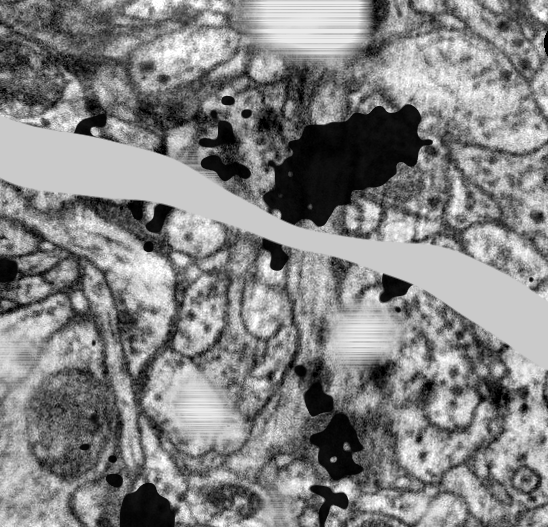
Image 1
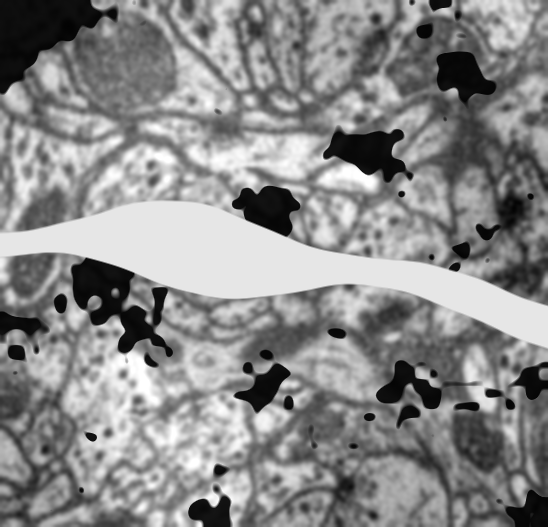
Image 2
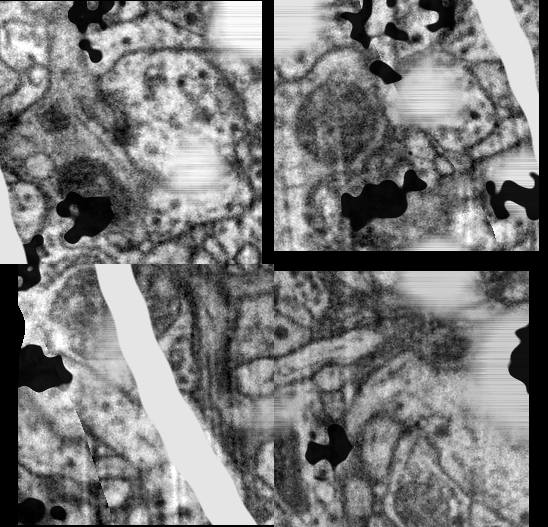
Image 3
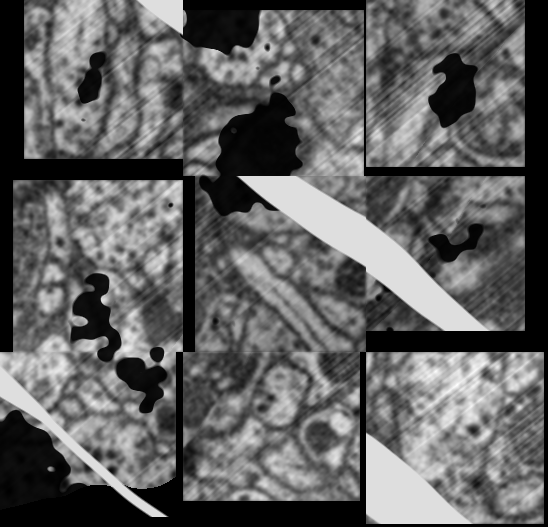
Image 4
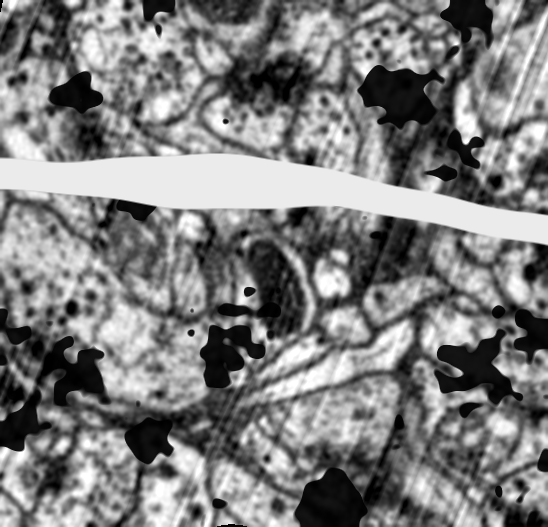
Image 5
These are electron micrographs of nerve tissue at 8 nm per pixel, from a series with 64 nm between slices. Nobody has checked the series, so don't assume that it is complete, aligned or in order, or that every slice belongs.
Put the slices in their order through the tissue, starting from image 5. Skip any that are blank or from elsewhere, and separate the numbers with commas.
5, 4, 3, 1, 2

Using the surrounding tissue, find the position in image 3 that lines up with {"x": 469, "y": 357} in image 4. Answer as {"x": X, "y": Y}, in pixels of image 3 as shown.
{"x": 519, "y": 488}

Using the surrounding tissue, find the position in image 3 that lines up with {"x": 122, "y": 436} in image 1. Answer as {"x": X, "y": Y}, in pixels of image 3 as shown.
{"x": 391, "y": 143}

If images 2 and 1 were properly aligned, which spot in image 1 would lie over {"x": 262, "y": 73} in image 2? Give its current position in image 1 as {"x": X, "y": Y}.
{"x": 40, "y": 284}

